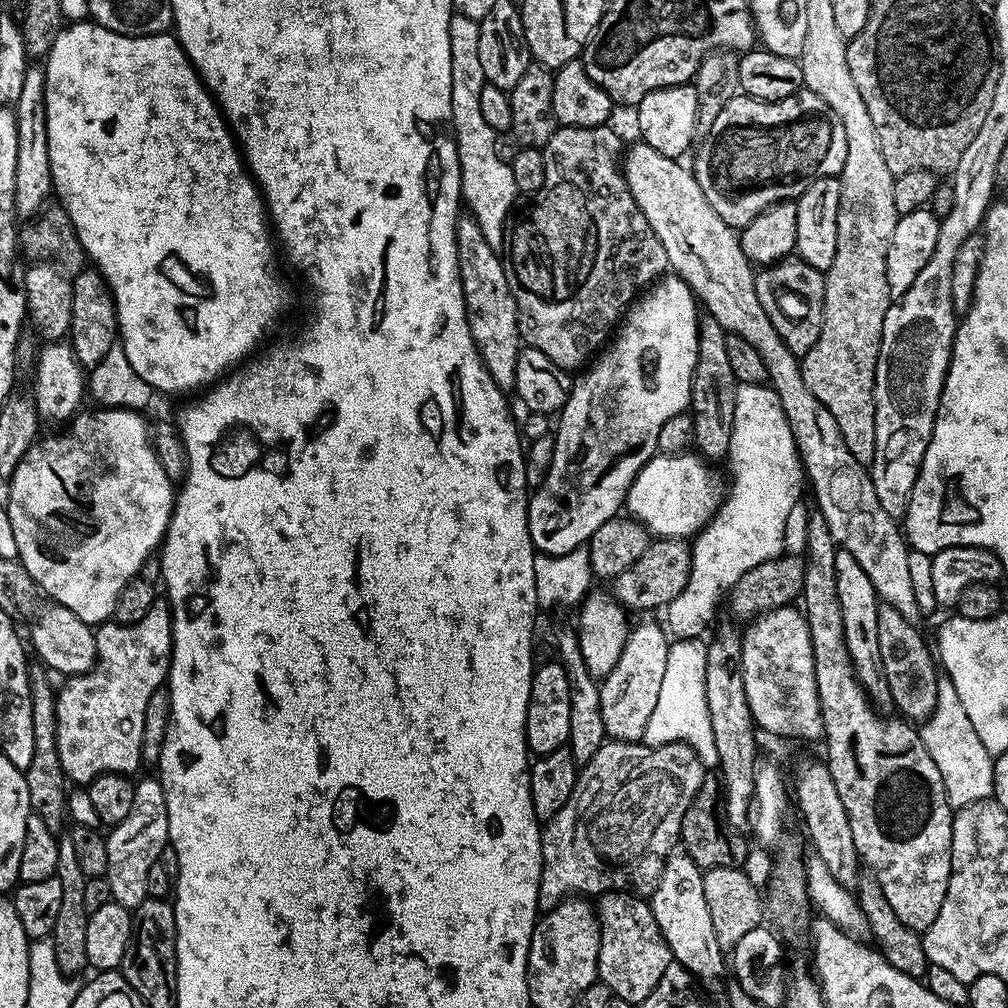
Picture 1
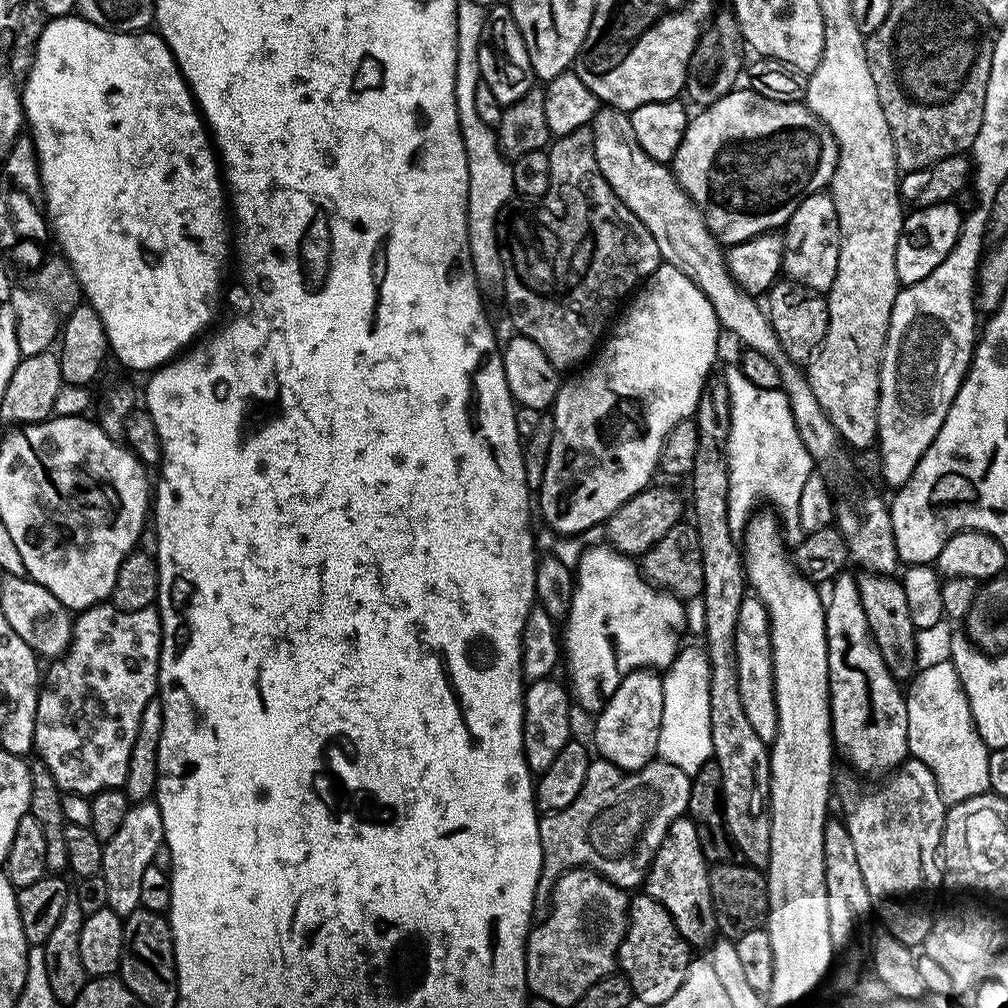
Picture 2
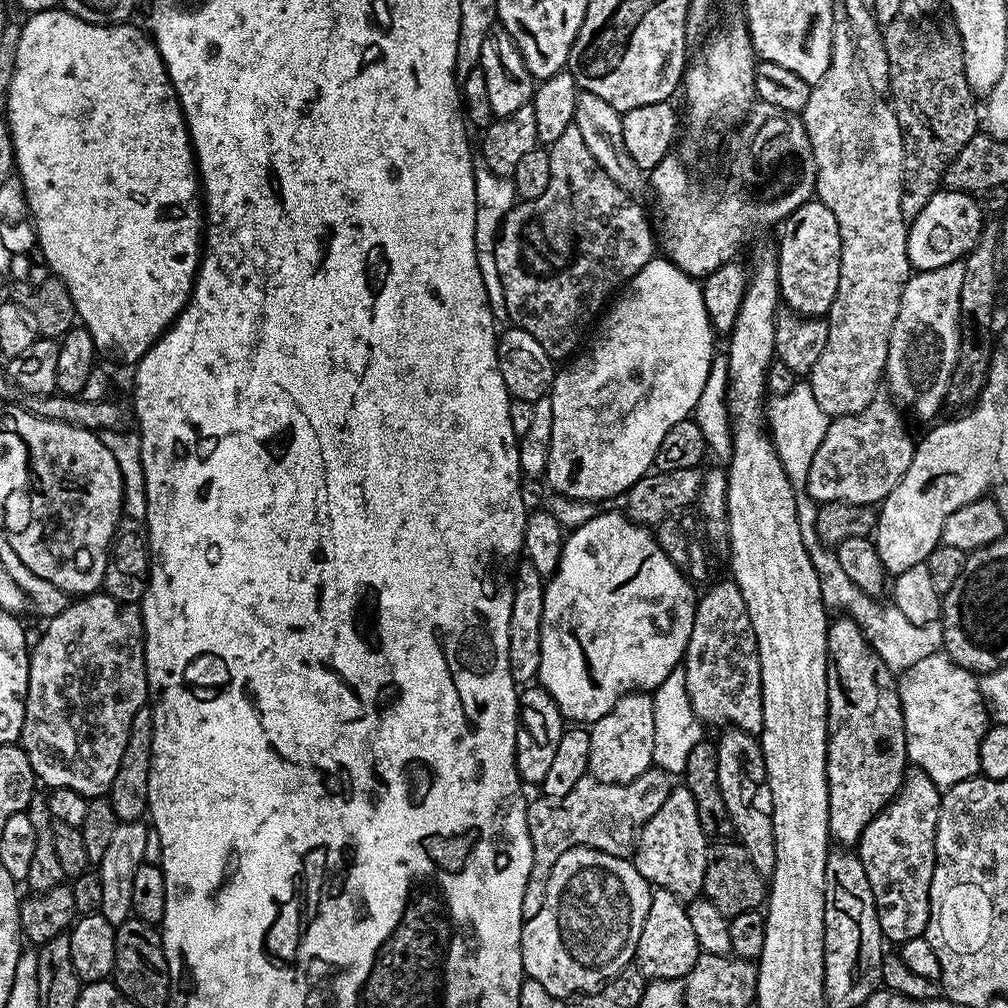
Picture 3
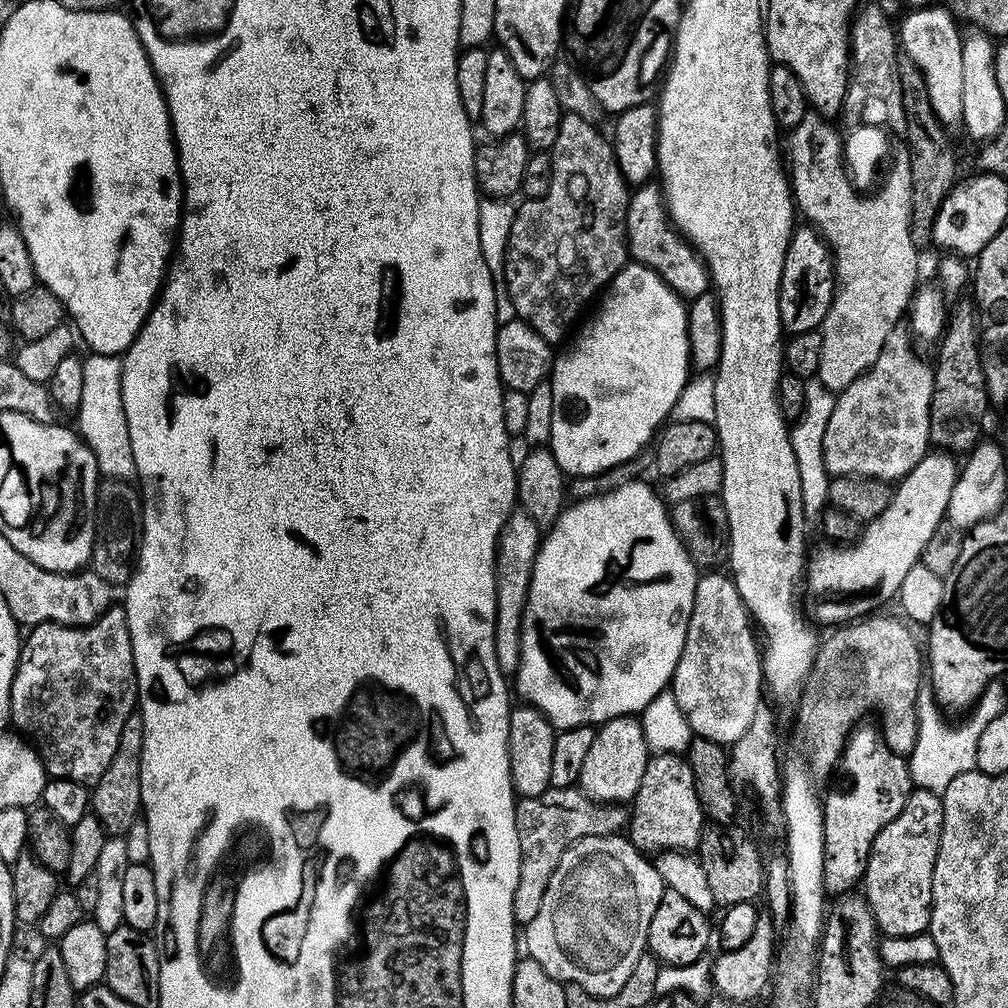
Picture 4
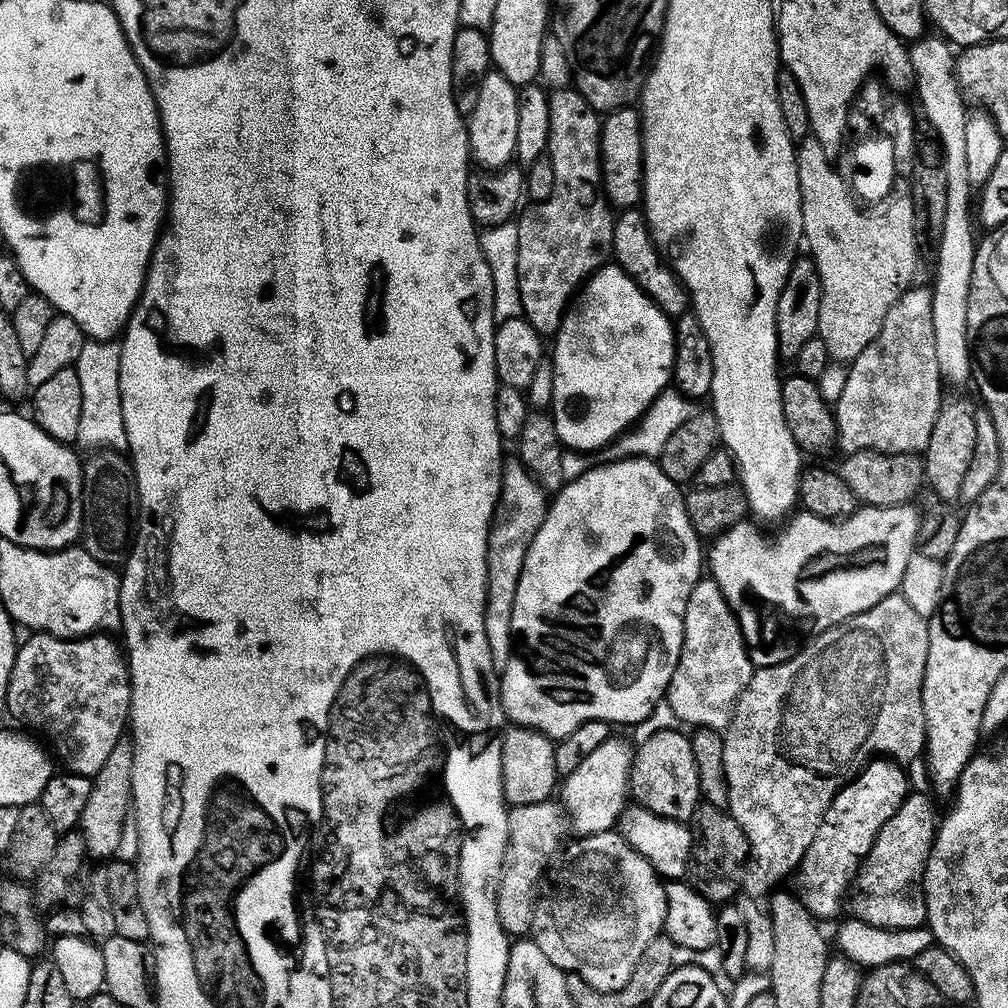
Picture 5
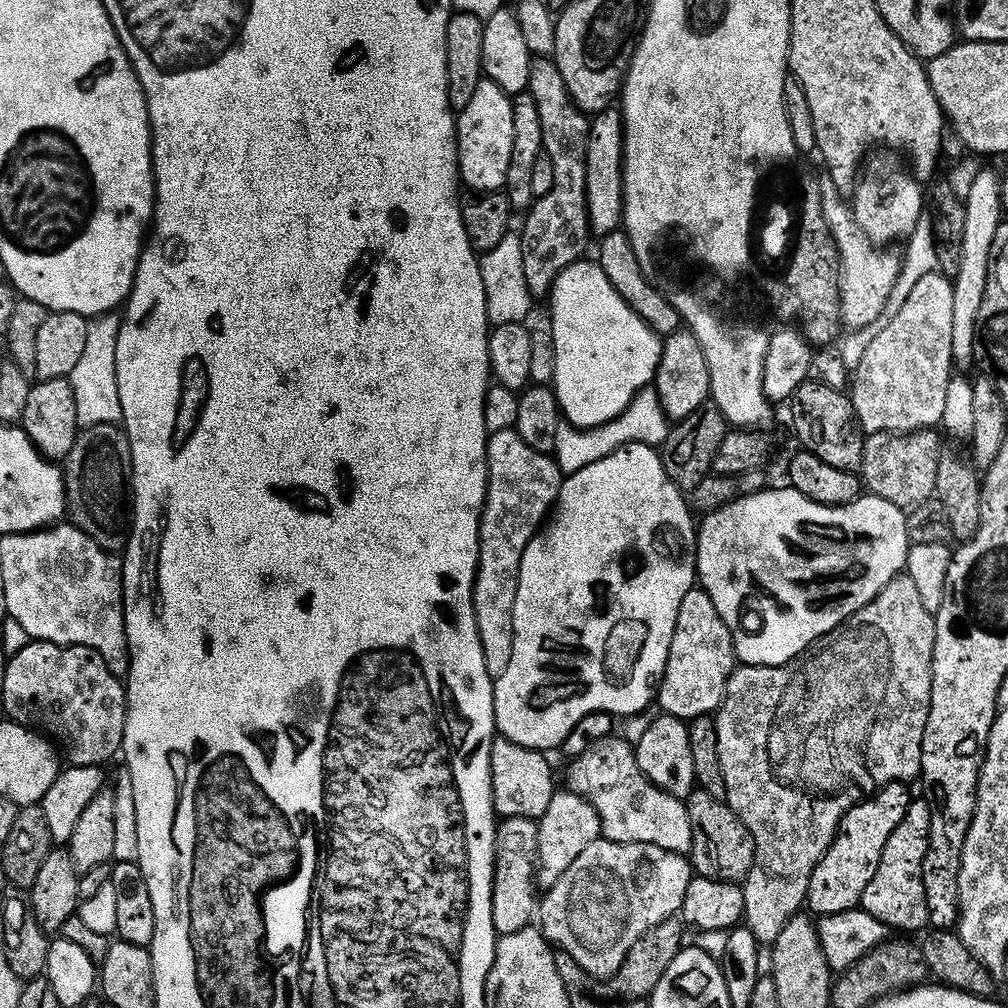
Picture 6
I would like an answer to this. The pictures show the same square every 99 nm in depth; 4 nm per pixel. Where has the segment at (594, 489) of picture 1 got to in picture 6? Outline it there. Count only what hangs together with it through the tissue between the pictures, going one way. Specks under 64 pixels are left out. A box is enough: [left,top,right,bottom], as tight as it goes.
[550,259,661,428]

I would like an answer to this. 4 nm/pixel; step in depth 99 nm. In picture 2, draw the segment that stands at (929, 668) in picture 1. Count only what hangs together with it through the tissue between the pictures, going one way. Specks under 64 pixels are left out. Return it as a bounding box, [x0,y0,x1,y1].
[856,570,918,682]

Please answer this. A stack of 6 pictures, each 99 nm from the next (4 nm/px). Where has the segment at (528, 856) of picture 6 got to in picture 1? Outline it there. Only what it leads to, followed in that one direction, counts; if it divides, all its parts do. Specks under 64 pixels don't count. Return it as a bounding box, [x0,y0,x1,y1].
[539,739,705,913]

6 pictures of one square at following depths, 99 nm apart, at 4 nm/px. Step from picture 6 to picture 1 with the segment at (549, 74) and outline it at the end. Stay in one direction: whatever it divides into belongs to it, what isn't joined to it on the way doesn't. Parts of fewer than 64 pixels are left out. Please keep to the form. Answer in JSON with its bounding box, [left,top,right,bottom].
[504,126,669,370]

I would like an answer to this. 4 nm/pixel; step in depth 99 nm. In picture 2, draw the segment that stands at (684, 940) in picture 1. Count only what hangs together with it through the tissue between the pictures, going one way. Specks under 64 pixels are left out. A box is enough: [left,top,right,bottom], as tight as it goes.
[646,818,718,946]

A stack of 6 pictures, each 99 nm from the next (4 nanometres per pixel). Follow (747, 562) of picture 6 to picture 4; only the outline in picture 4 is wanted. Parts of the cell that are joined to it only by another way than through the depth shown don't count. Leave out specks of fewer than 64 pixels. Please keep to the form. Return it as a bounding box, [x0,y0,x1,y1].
[806,450,958,626]

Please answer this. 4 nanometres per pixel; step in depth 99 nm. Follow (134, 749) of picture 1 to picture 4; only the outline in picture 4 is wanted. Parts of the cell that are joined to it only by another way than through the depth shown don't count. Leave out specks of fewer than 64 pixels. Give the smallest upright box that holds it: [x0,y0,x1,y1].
[10,606,138,785]

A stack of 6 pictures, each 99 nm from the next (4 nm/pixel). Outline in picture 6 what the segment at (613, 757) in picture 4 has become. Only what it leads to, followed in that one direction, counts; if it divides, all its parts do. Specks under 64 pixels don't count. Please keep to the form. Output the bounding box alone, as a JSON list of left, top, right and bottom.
[536,791,602,890]

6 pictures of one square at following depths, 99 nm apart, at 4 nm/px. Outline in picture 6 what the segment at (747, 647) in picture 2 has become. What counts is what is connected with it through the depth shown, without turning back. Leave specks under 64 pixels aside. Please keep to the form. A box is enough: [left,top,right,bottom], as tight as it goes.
[658,586,736,718]

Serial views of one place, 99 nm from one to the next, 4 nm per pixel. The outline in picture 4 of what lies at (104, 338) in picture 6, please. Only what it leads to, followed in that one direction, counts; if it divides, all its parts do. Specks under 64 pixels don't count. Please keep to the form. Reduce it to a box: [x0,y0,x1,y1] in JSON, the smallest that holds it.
[76,353,135,480]

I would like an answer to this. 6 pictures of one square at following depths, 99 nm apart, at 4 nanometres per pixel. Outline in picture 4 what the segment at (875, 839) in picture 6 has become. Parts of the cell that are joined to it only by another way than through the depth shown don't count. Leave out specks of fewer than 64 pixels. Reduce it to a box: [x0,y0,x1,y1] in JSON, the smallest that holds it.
[822,726,914,894]

